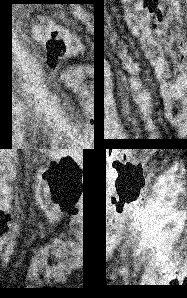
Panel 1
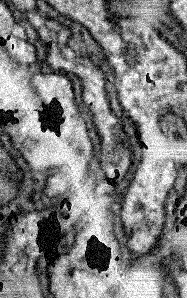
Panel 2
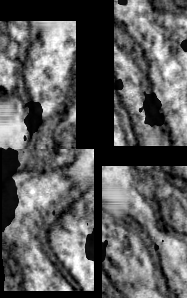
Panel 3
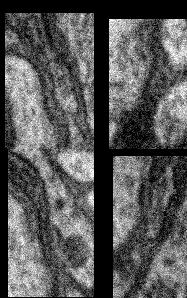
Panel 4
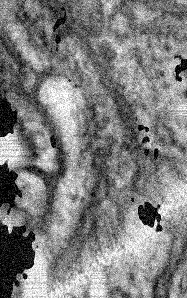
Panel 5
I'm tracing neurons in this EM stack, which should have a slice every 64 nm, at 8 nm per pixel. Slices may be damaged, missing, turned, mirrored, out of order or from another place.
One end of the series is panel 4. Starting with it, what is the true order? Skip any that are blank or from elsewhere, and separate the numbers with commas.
4, 1, 5, 2, 3

